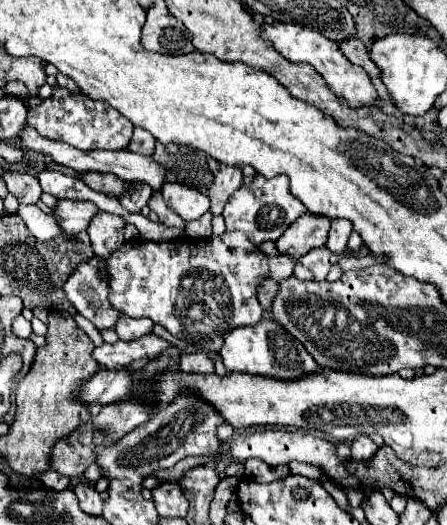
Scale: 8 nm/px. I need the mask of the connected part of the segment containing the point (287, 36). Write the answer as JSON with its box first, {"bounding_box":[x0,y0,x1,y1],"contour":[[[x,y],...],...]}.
{"bounding_box":[263,23,379,109],"contour":[[[273,23],[273,25],[263,25],[263,37],[269,39],[275,49],[287,57],[291,63],[309,63],[315,67],[315,71],[325,79],[327,87],[337,93],[339,99],[343,99],[351,109],[361,109],[375,105],[379,101],[377,91],[365,73],[365,69],[359,69],[359,65],[353,65],[341,51],[339,43],[323,37],[317,31],[311,31],[303,25],[297,23]]]}

